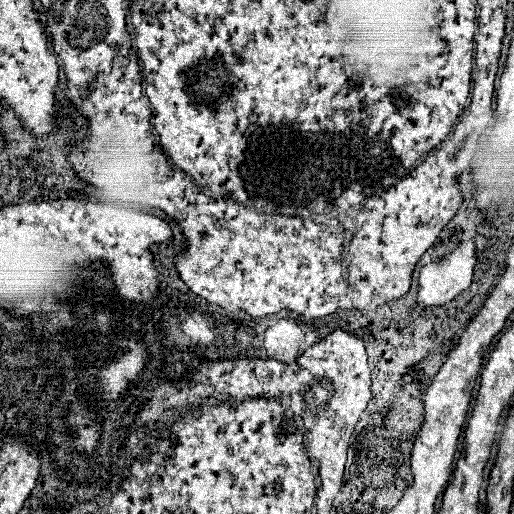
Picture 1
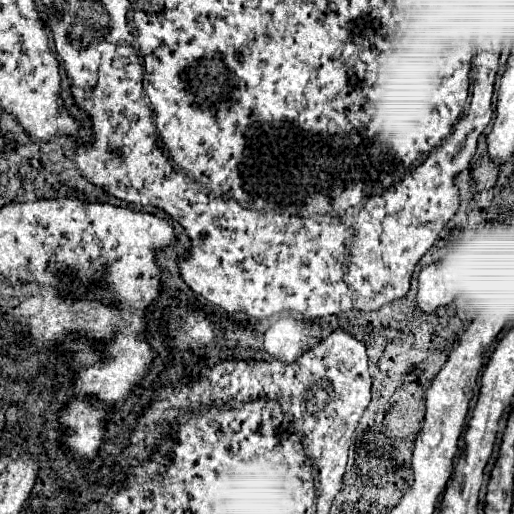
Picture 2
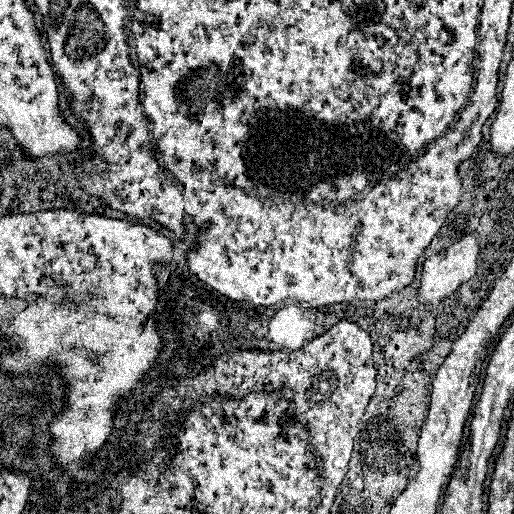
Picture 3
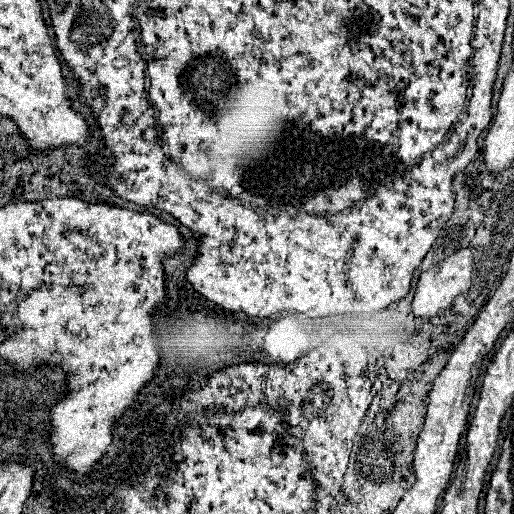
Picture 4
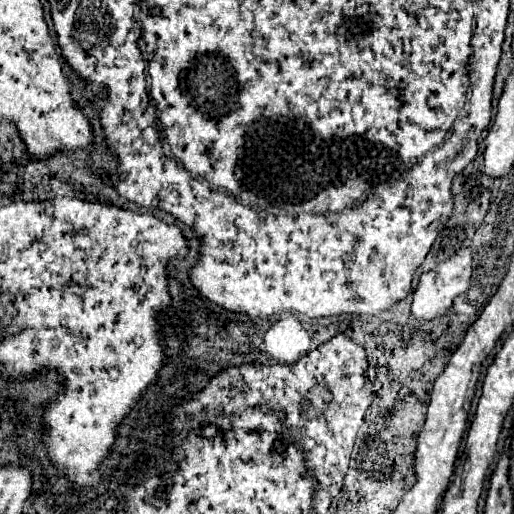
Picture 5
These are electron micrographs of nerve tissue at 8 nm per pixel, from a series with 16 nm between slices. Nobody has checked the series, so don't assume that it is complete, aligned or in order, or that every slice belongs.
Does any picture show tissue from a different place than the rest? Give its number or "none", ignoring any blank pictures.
none

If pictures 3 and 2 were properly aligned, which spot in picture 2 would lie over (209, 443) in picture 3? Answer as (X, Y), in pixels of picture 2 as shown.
(204, 455)

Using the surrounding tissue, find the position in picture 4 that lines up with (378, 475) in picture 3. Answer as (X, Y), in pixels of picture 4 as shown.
(373, 487)

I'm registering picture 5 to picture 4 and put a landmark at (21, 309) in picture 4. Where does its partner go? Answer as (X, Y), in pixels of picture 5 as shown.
(21, 309)

